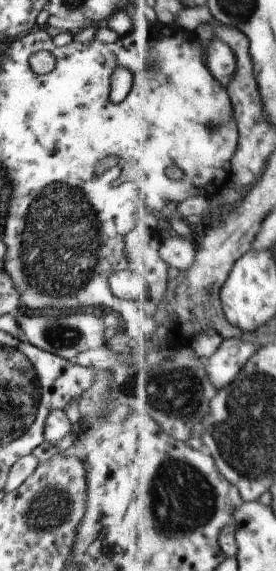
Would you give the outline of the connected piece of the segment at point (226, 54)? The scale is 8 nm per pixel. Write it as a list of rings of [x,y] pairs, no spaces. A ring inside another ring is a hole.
[[[215,37],[207,44],[207,59],[214,76],[229,87],[236,73],[234,49],[220,37]]]

